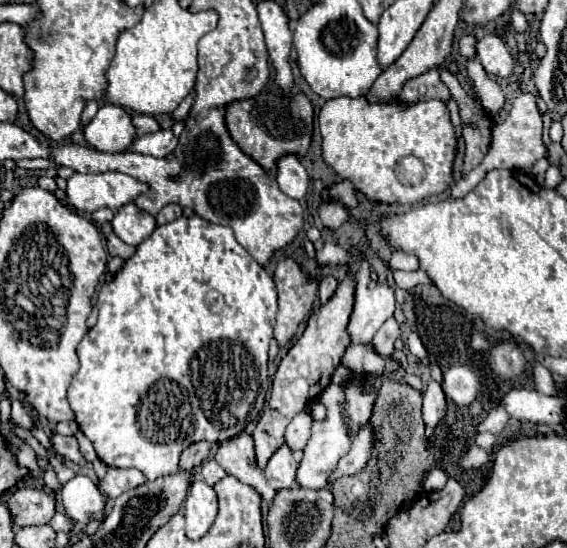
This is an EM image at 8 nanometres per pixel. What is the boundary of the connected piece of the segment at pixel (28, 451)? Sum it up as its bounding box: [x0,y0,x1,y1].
[17,443,43,477]

